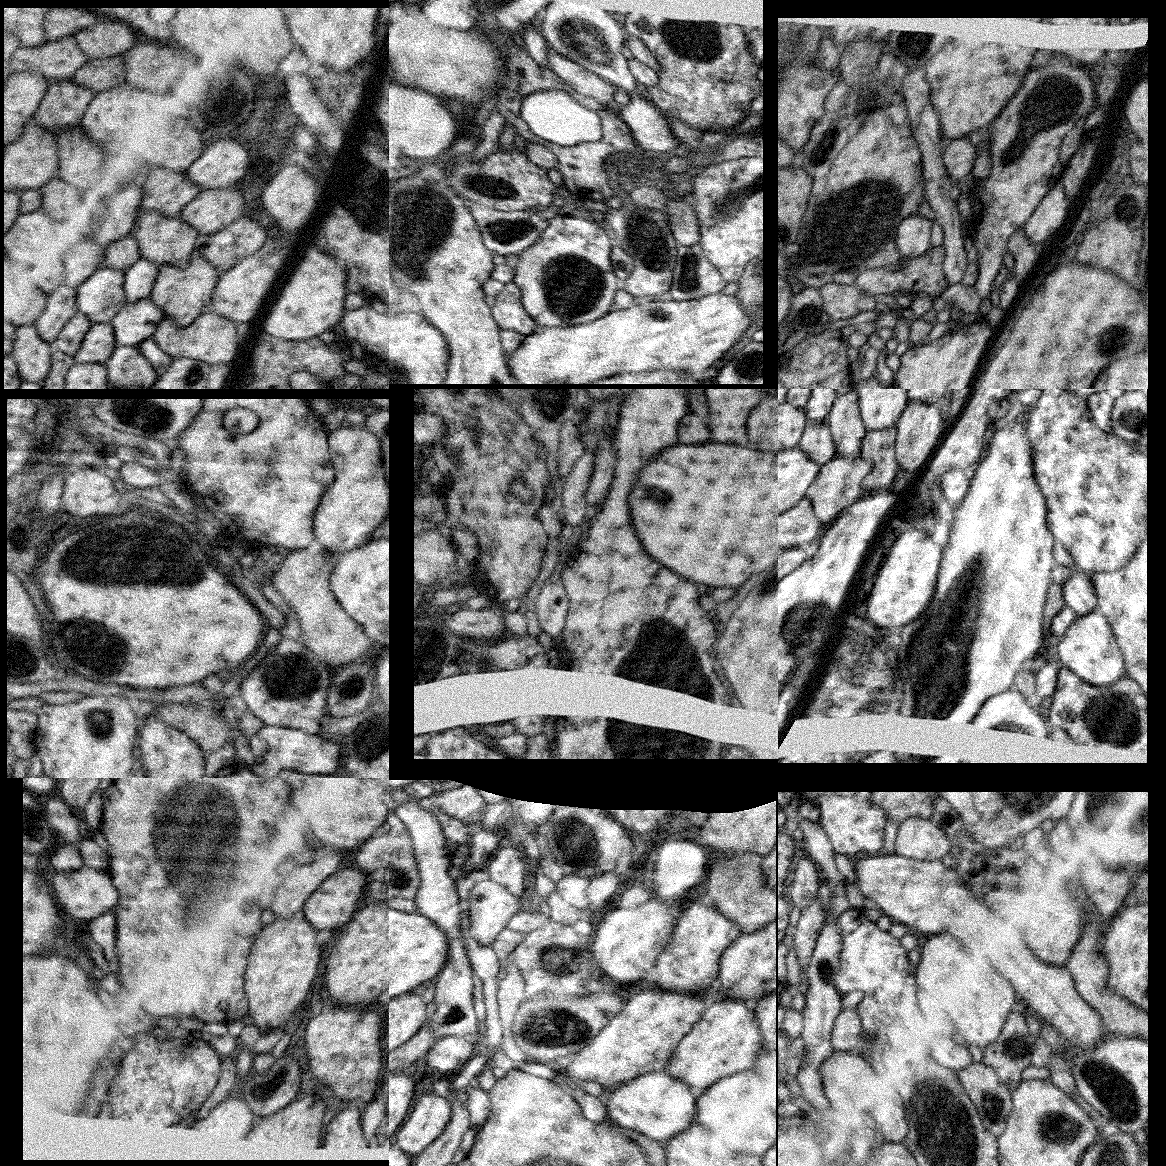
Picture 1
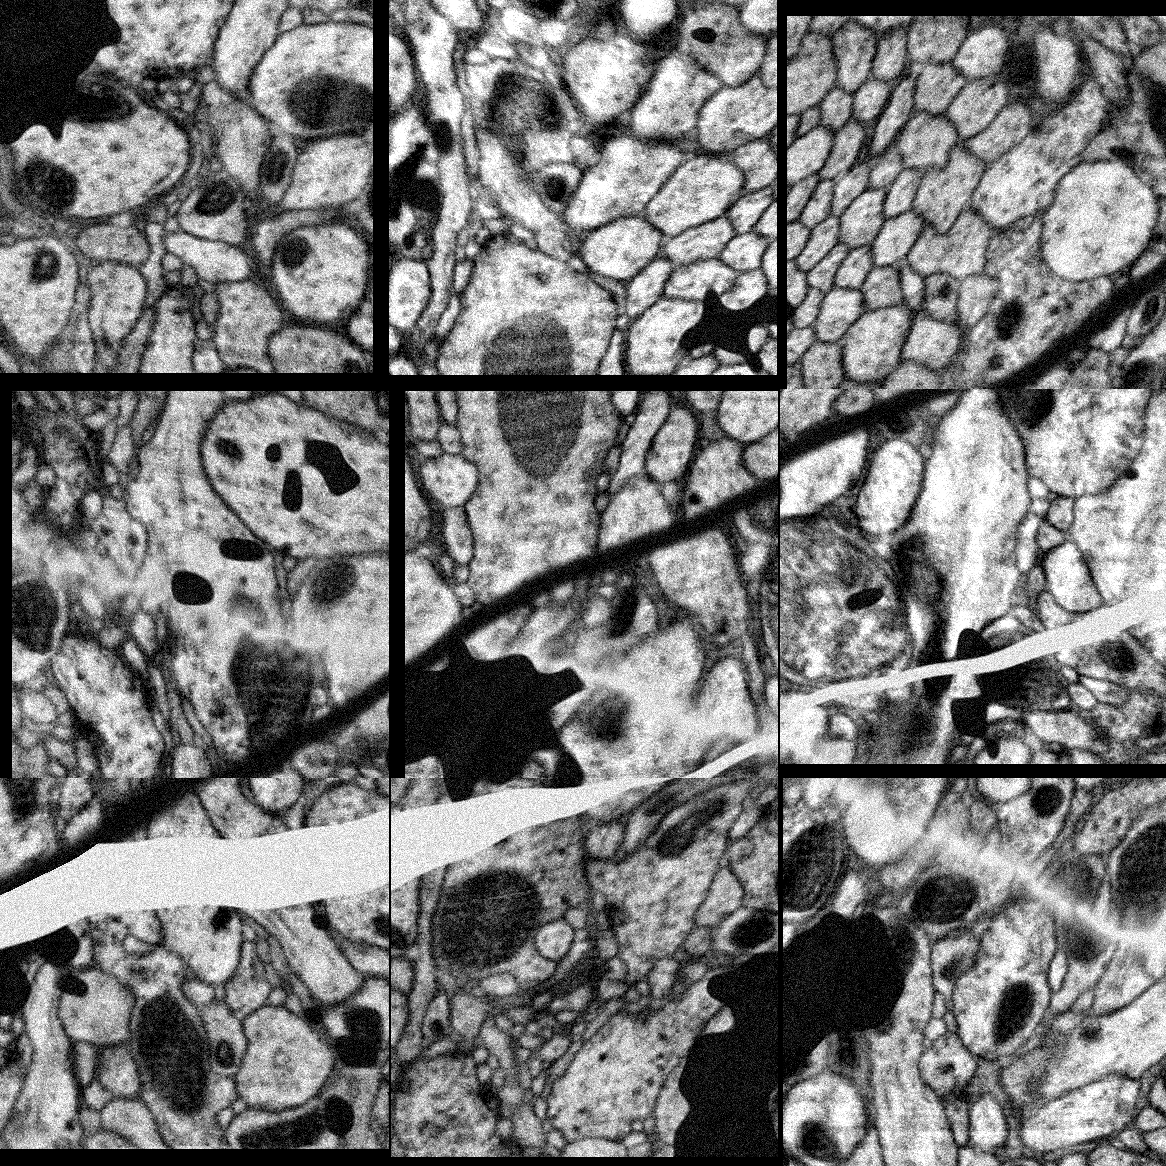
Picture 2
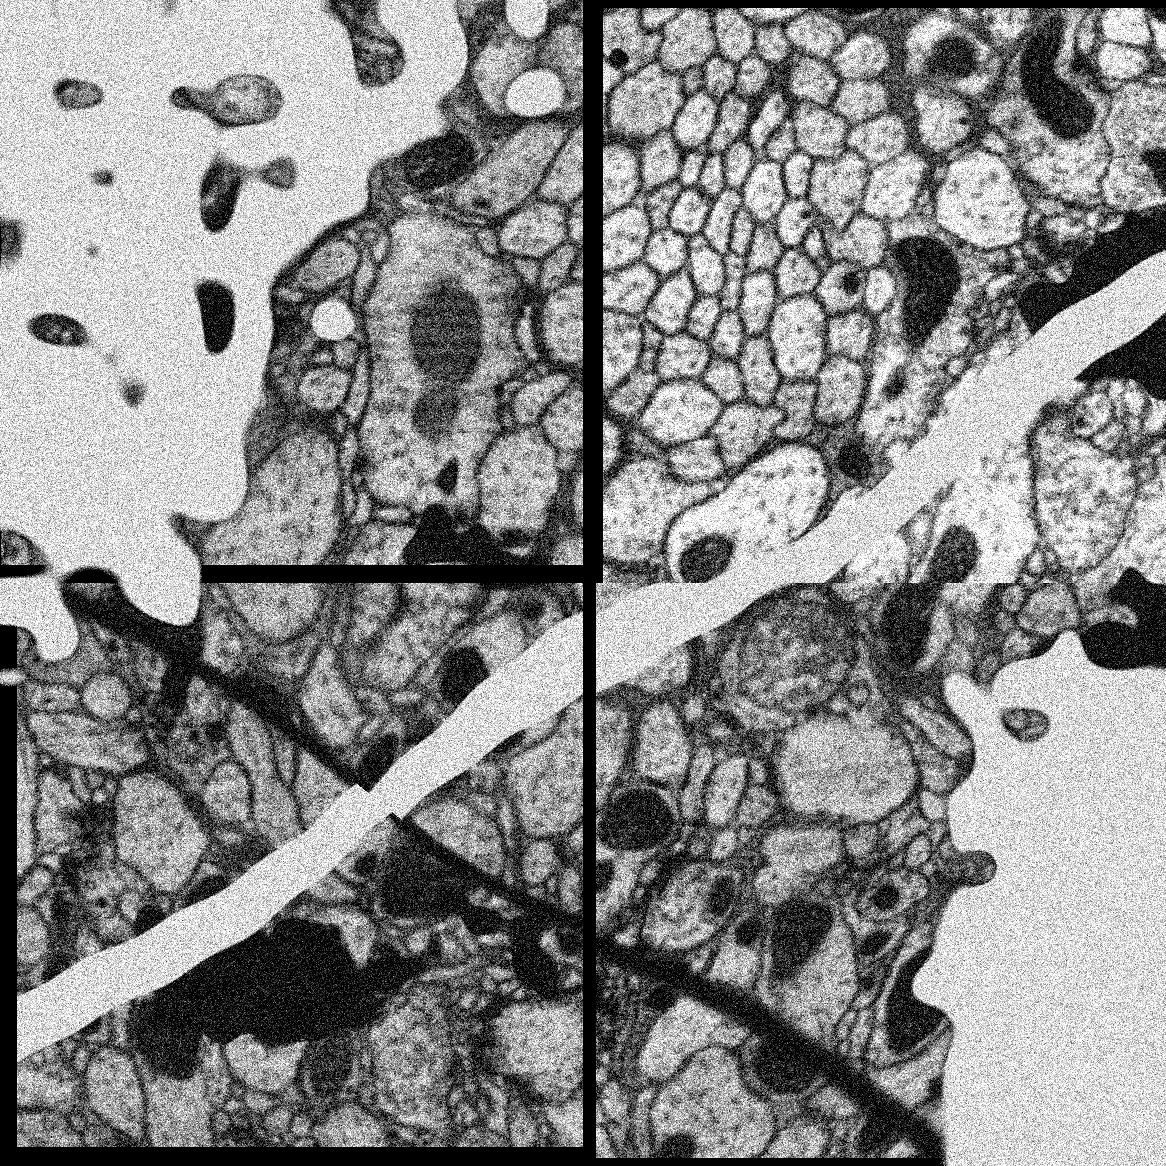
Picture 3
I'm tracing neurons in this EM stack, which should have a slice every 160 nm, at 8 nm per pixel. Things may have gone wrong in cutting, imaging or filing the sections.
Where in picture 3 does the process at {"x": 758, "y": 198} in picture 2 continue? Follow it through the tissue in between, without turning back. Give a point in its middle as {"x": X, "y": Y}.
{"x": 659, "y": 203}

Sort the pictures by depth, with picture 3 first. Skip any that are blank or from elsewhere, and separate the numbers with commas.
3, 1, 2

